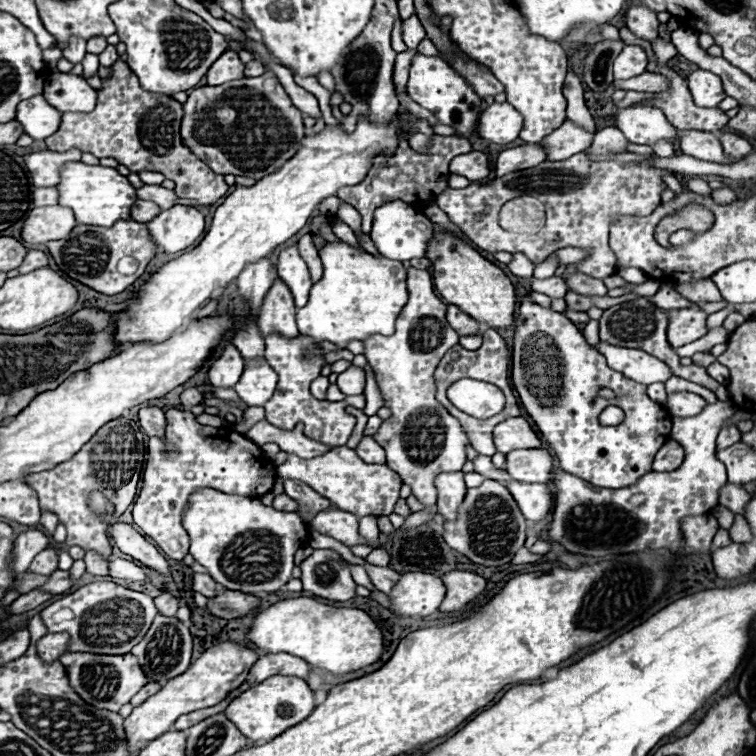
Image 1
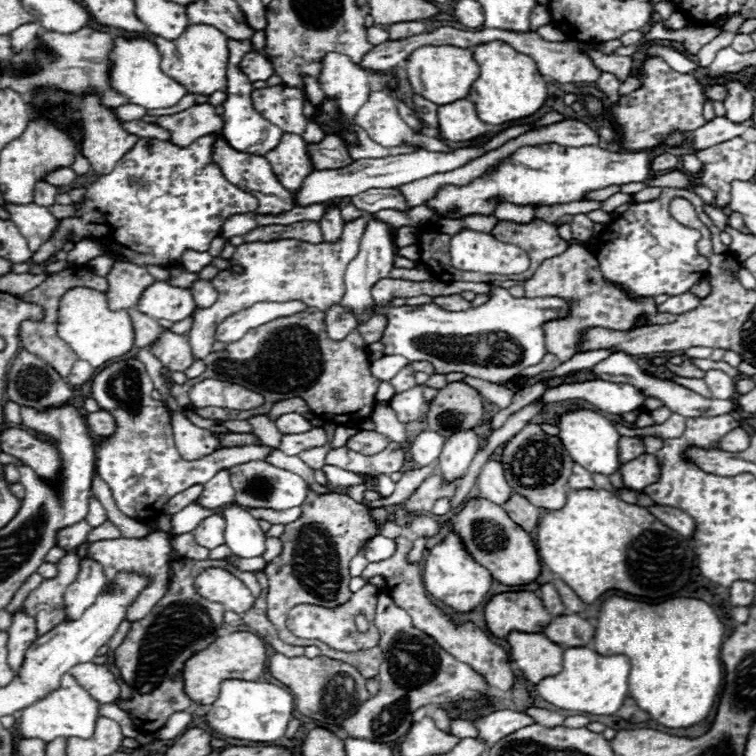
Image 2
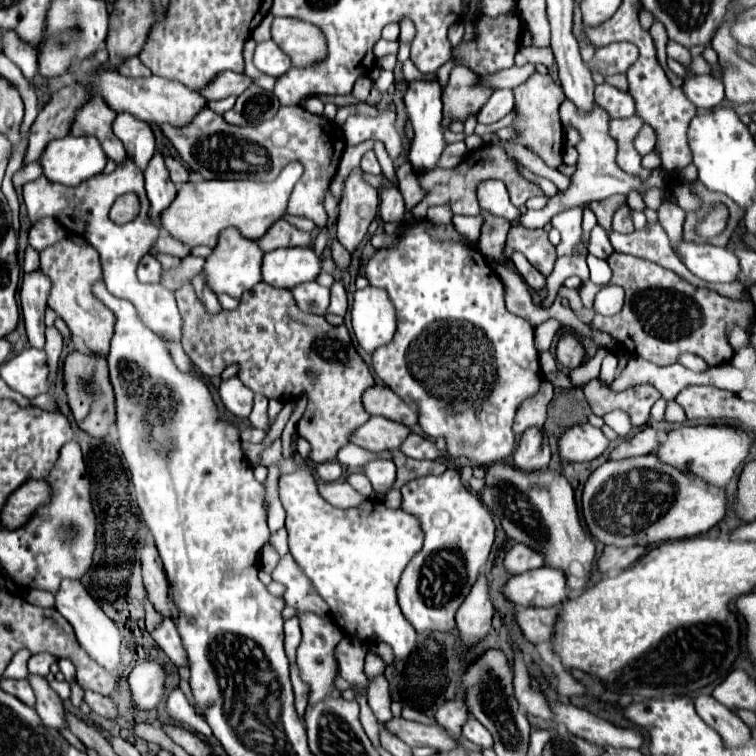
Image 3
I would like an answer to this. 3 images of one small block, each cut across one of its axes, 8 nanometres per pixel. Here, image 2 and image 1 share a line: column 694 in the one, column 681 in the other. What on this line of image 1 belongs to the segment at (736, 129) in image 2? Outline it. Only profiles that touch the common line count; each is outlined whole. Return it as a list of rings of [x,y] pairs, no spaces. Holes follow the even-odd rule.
[[[676,130],[676,136],[678,136],[678,146],[684,154],[694,156],[698,160],[706,160],[706,162],[732,164],[732,160],[728,160],[728,156],[722,152],[722,146],[714,134]]]

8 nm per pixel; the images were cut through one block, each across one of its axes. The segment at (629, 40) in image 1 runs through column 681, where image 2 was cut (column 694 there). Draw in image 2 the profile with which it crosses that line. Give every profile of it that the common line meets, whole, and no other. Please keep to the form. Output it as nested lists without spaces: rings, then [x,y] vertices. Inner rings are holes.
[[[652,56],[638,66],[636,78],[640,80],[640,88],[628,96],[620,96],[618,102],[612,102],[608,106],[608,114],[620,134],[620,142],[624,148],[650,148],[660,144],[670,130],[692,132],[706,124],[702,116],[706,96],[700,88],[700,82],[692,74],[674,72],[660,56]]]

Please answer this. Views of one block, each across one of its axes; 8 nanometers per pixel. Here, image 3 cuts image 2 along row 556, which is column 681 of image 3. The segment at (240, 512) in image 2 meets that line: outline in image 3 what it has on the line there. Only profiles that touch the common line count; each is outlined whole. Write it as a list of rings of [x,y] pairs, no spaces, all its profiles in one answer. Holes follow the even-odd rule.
[[[682,240],[678,252],[684,258],[686,268],[712,284],[718,282],[736,282],[740,274],[740,264],[736,254],[730,248],[720,248],[712,244],[692,244]]]

